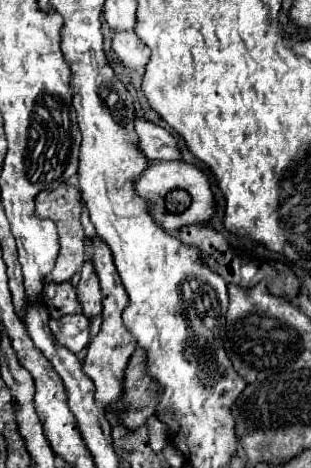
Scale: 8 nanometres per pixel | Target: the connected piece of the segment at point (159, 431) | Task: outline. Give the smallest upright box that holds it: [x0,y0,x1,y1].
[146,415,169,452]

